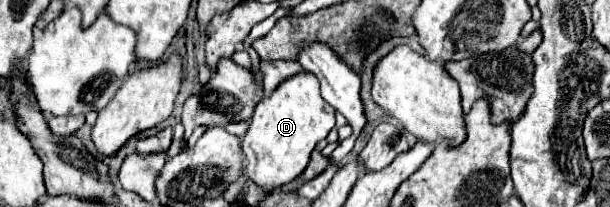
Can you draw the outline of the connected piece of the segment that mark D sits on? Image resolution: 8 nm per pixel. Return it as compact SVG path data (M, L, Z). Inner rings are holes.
M301 71L285 79L269 97L263 97L251 117L249 131L243 137L247 155L247 173L267 191L293 181L309 163L315 145L335 127L335 109L321 97L321 83L315 73Z

